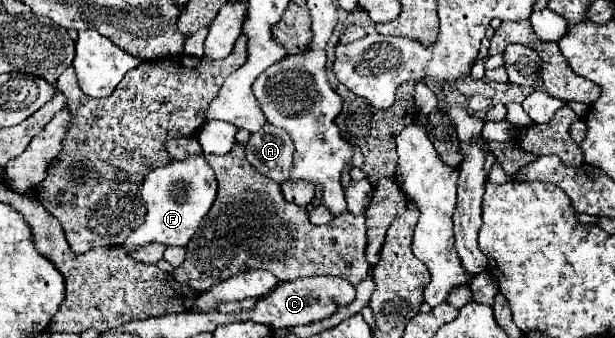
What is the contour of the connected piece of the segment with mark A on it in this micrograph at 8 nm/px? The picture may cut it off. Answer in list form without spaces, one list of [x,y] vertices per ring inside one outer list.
[[[266,123],[258,133],[250,135],[246,145],[246,159],[258,173],[270,177],[276,183],[290,179],[294,157],[294,143],[280,127]]]

